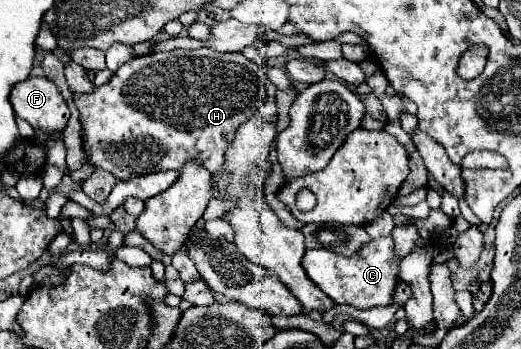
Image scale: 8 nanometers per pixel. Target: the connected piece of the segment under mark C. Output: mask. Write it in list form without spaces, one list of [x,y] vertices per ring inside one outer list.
[[[379,237],[355,251],[349,259],[329,249],[307,249],[303,257],[303,269],[307,277],[327,295],[333,303],[347,303],[357,309],[371,309],[379,305],[391,305],[393,293],[399,283],[401,257],[395,253],[393,237]]]

